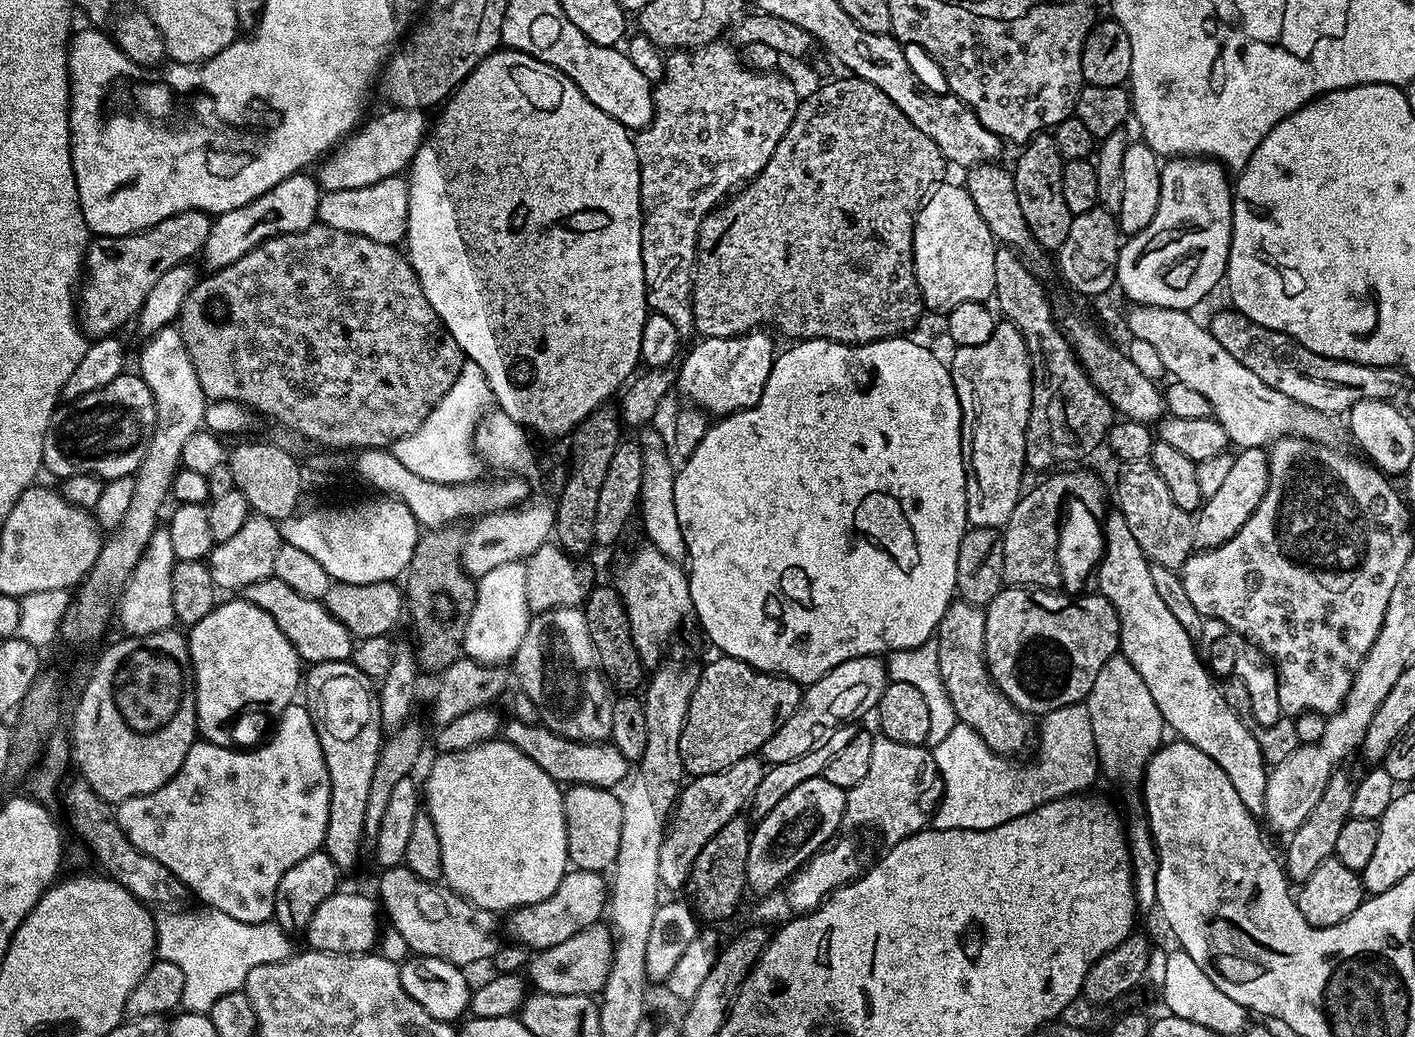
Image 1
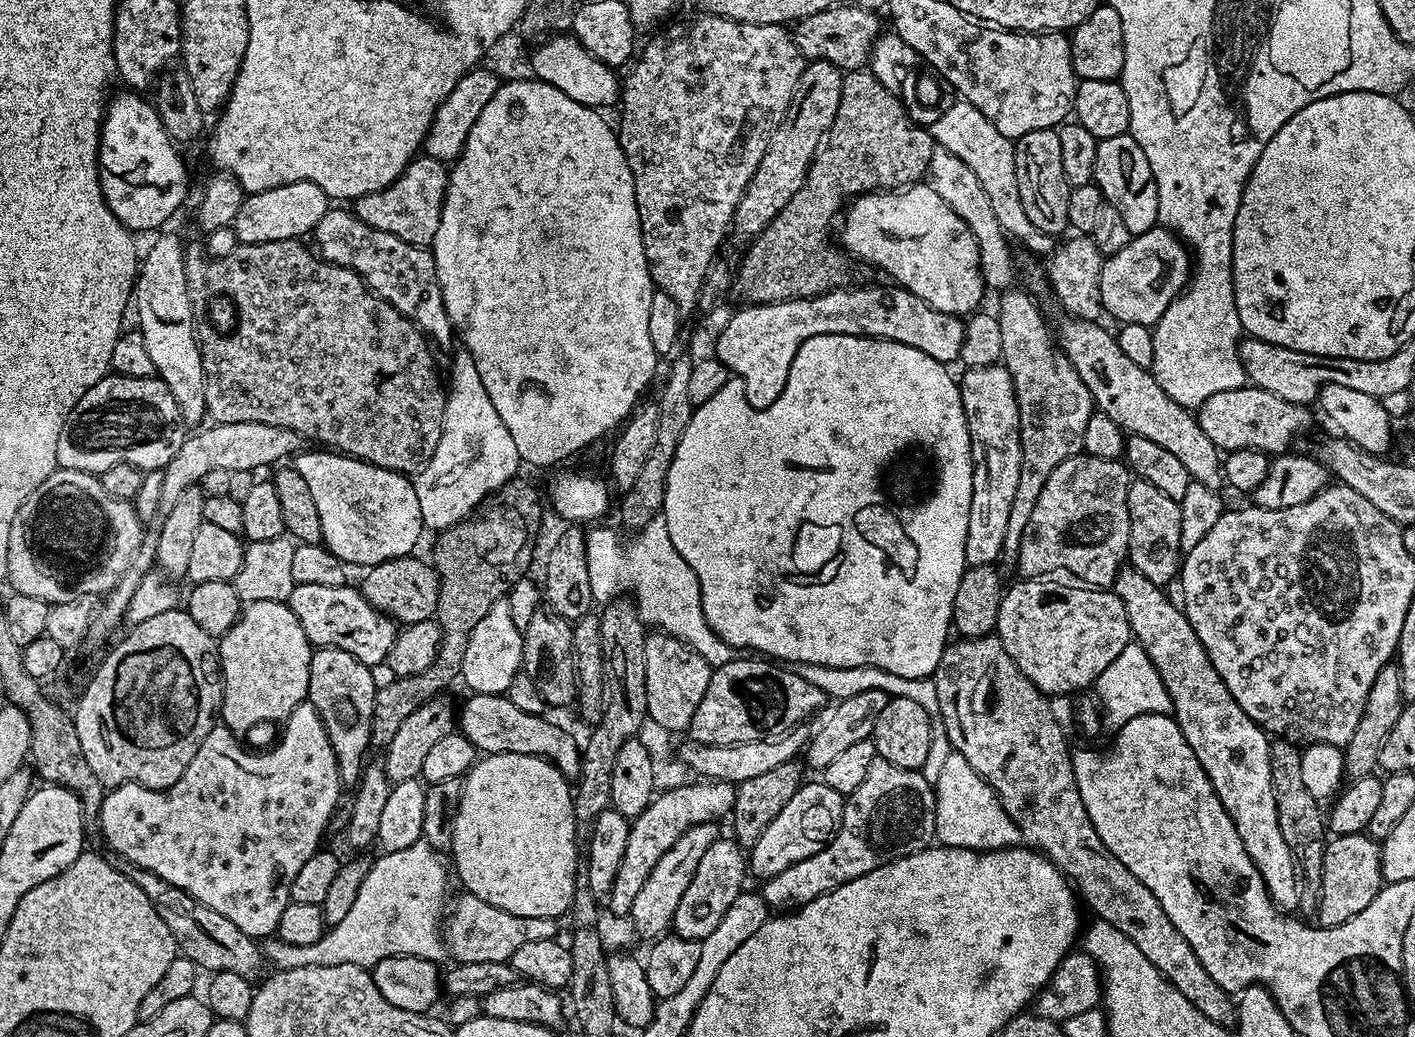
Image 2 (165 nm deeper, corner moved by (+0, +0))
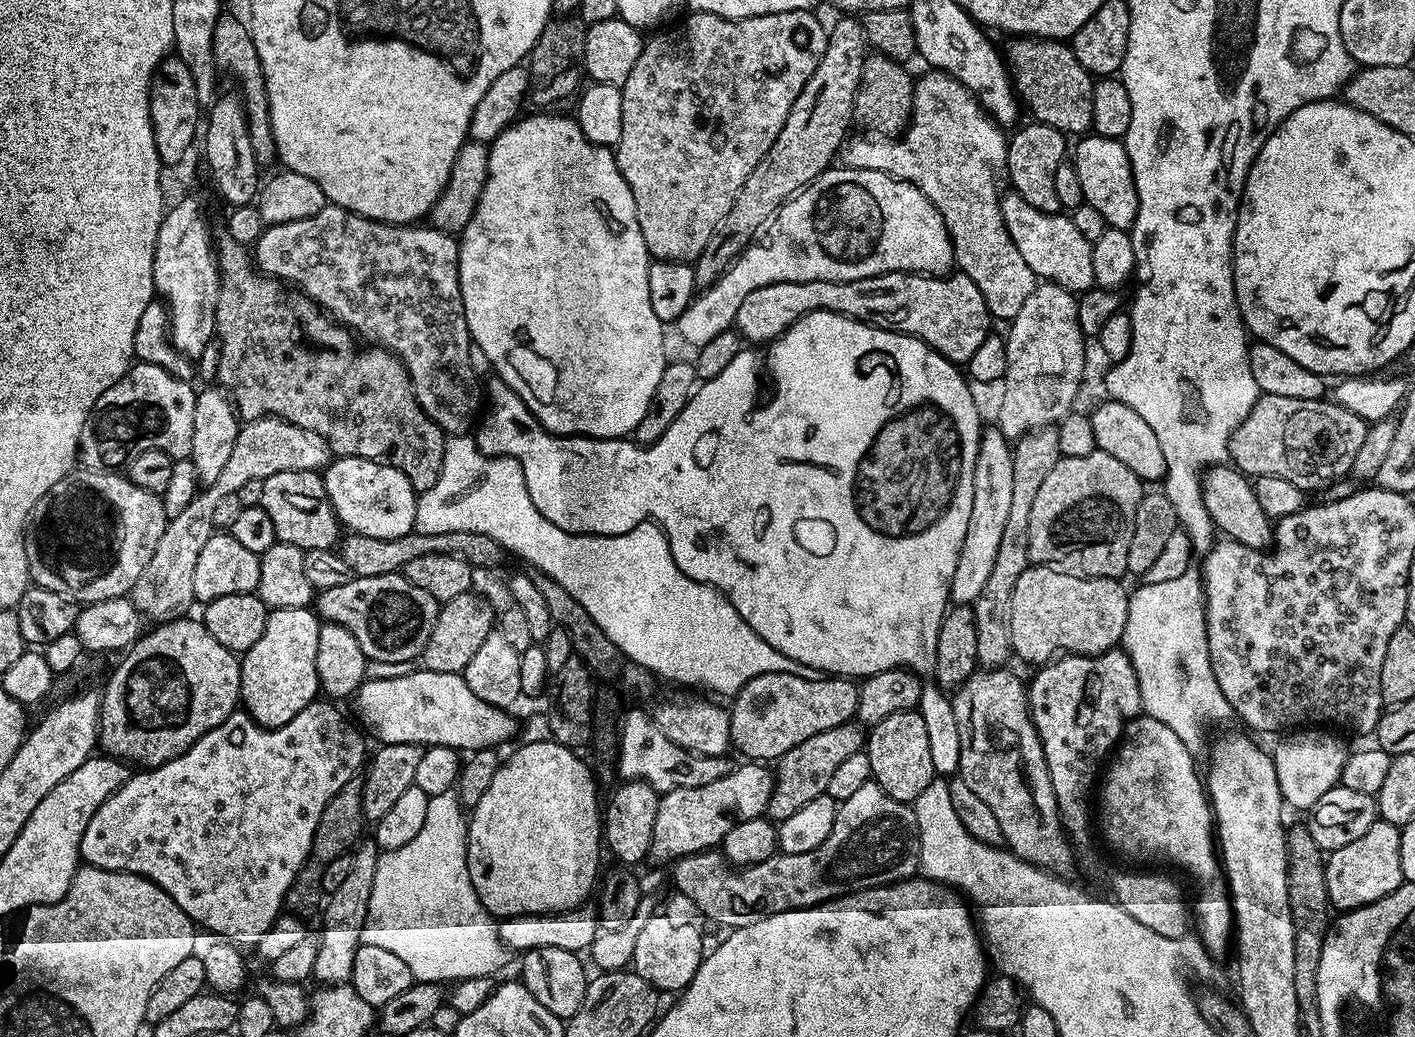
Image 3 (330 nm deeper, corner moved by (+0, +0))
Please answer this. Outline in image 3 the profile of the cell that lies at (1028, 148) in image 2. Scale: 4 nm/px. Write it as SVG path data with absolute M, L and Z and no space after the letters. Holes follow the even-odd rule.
M1028 122L1025 128L1017 127L1016 133L1011 133L1008 141L1008 163L1006 165L1006 176L1012 179L1011 187L1022 198L1026 198L1026 202L1030 202L1030 206L1034 206L1043 212L1059 213L1061 211L1058 193L1054 190L1054 178L1058 174L1058 166L1065 163L1066 152L1064 156L1064 140L1065 133L1060 132L1054 126L1042 124L1039 122Z

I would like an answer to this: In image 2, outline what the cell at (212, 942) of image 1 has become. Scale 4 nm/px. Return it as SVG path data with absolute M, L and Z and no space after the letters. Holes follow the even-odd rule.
M419 840L414 846L406 846L406 850L394 850L393 852L384 852L380 857L372 860L372 868L366 874L366 882L362 882L362 890L358 890L358 898L354 902L354 906L347 912L346 918L342 918L342 922L331 925L325 931L322 938L318 938L318 942L310 942L310 946L290 946L290 942L282 942L279 938L268 938L263 941L264 959L273 969L297 968L298 966L342 966L343 964L353 964L359 968L367 968L369 970L376 967L378 962L382 962L382 958L394 958L395 956L413 956L414 958L426 958L437 962L443 961L446 956L444 946L444 937L442 935L442 917L446 912L446 900L444 904L444 895L448 892L448 872L450 876L450 868L444 865L445 857L437 852L435 848L429 846L423 840Z

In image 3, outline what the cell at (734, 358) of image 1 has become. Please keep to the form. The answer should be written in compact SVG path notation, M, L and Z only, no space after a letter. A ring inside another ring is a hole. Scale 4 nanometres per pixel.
M887 272L846 282L815 280L758 286L758 290L742 298L734 328L745 341L753 340L764 346L778 339L801 316L821 310L840 312L852 320L860 320L887 332L917 336L923 344L929 344L935 352L957 366L967 365L974 358L982 342L990 335L988 327L994 324L982 290L978 290L966 275Z

